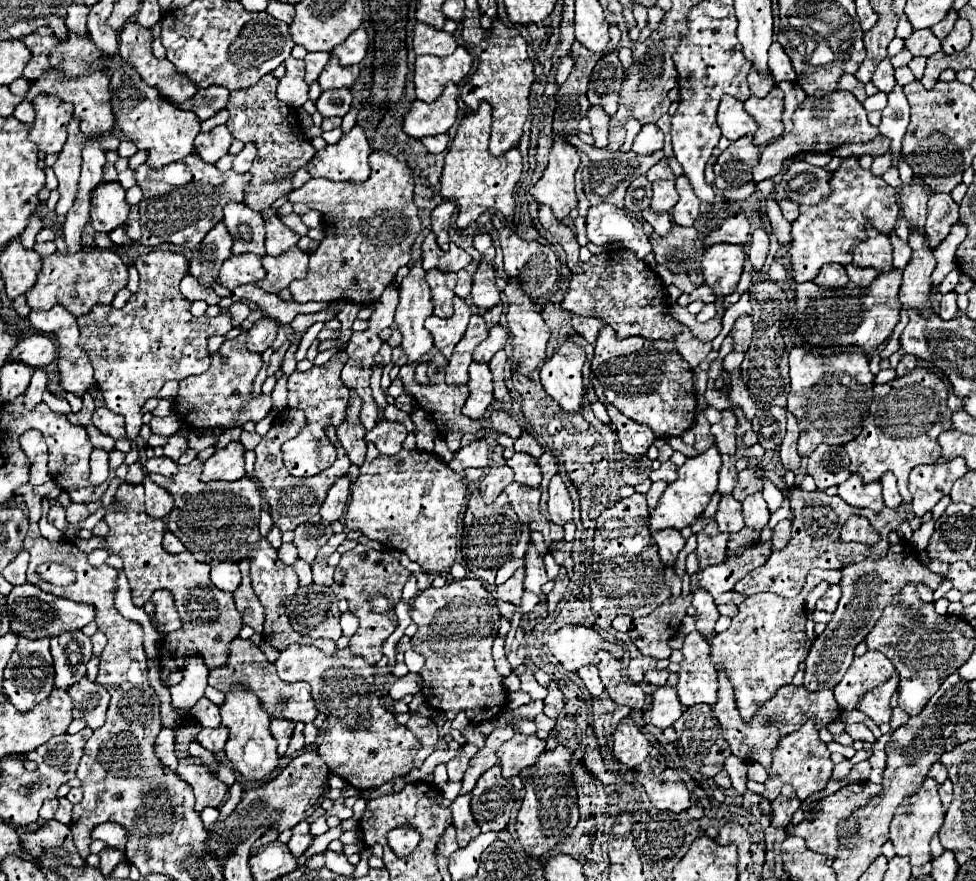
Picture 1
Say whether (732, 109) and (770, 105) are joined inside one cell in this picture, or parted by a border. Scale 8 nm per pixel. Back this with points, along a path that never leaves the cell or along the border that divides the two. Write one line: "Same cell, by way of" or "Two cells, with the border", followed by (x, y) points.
Two cells, with the border (744, 101), (745, 110), (755, 119), (755, 122), (757, 122), (758, 124), (757, 131), (753, 135)

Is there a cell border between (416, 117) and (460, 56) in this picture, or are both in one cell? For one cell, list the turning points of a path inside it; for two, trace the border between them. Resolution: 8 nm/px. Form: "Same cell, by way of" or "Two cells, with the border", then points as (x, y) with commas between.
Two cells, with the border (417, 100), (431, 103), (437, 100), (439, 96), (441, 96), (442, 91), (445, 89), (445, 86), (447, 84), (453, 83), (460, 86)

